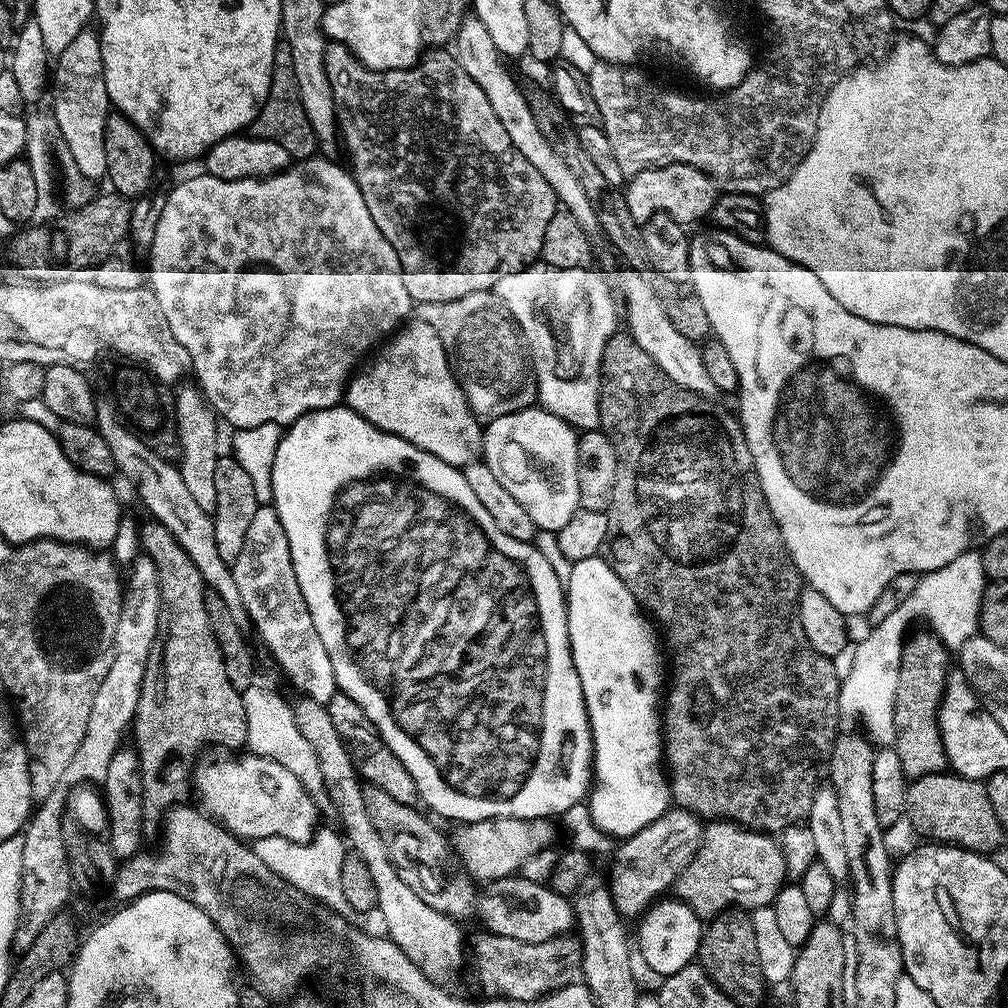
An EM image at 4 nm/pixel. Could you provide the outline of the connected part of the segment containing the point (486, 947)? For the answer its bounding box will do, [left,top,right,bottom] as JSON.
[470,931,584,1002]

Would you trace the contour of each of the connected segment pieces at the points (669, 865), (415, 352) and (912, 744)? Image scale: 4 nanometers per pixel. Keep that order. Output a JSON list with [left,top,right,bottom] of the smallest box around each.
[[612,806,706,917],[347,322,484,470],[894,630,950,778]]

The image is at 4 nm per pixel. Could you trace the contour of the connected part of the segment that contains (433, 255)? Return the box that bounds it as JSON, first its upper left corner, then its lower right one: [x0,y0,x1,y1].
[326,42,558,304]

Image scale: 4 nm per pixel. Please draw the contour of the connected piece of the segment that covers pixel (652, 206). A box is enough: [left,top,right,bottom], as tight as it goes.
[623,164,722,226]

